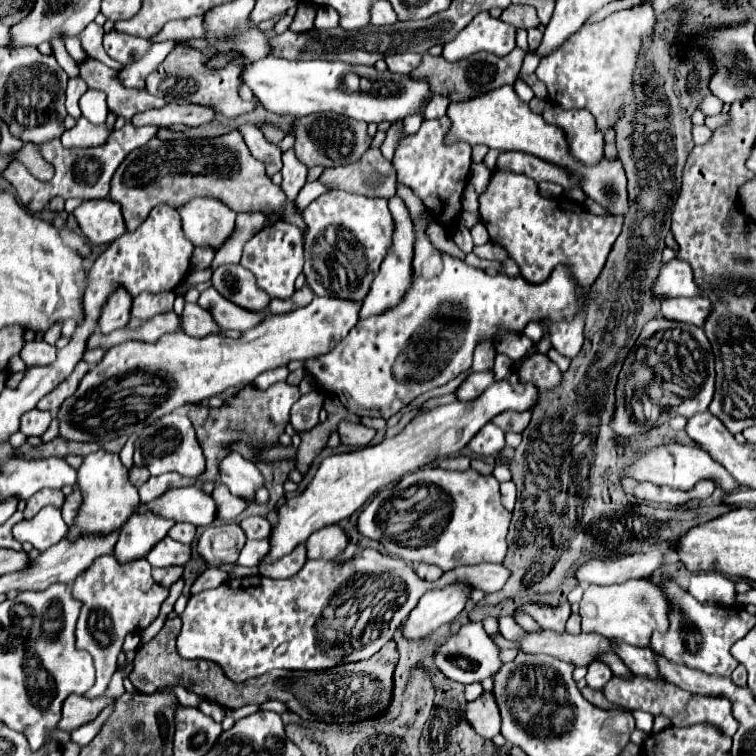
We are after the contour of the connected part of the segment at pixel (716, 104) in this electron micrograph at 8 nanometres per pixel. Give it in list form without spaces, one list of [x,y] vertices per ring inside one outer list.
[[[708,95],[708,97],[700,103],[698,109],[702,109],[704,115],[720,115],[720,113],[722,113],[722,107],[724,107],[724,103],[720,103],[720,99],[716,99],[714,95]]]

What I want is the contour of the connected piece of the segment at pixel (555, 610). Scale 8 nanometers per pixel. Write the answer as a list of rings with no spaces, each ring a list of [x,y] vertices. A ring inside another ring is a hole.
[[[562,603],[558,607],[546,607],[546,605],[524,605],[524,611],[534,617],[534,621],[542,629],[552,629],[552,631],[564,631],[566,621],[570,617],[570,605]]]

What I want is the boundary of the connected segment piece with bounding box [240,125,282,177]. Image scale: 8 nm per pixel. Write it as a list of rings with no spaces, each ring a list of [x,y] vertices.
[[[242,125],[240,133],[244,135],[244,141],[246,141],[250,153],[266,165],[268,177],[272,177],[274,173],[278,173],[282,169],[282,151],[280,151],[280,147],[270,143],[260,129],[256,129],[254,125]]]

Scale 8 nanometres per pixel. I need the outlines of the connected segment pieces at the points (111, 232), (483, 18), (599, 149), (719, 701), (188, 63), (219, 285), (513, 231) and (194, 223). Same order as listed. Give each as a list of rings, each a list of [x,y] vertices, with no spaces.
[[[86,199],[74,209],[80,229],[92,245],[110,245],[126,233],[120,203],[106,199]]]
[[[488,11],[478,13],[468,27],[464,27],[454,41],[444,45],[442,57],[446,61],[460,61],[478,51],[508,55],[516,47],[516,29],[510,23],[504,23],[492,17]]]
[[[548,101],[542,117],[556,127],[562,127],[566,131],[568,147],[572,155],[578,155],[578,159],[586,165],[598,163],[598,159],[604,159],[604,137],[596,129],[594,117],[586,109],[570,109],[564,111],[556,103]]]
[[[636,675],[634,679],[626,681],[626,679],[610,679],[608,685],[604,687],[604,693],[608,697],[608,701],[612,701],[614,705],[622,707],[622,709],[640,709],[652,715],[666,715],[670,717],[674,727],[692,727],[692,725],[700,725],[700,723],[708,723],[718,727],[720,731],[724,731],[724,735],[732,737],[738,729],[738,723],[732,715],[732,703],[728,703],[726,697],[702,697],[702,695],[692,695],[672,683],[664,683],[664,681],[650,681],[648,677],[640,677]]]
[[[178,47],[176,51],[172,51],[164,63],[152,71],[146,77],[146,91],[150,95],[156,95],[160,99],[164,99],[166,103],[200,103],[200,105],[212,105],[216,107],[224,117],[238,117],[244,113],[252,113],[258,107],[258,101],[244,101],[238,95],[238,87],[242,85],[240,81],[240,73],[244,71],[246,65],[250,65],[250,59],[238,59],[236,63],[230,63],[224,69],[208,69],[204,67],[204,59],[208,59],[212,55],[212,51],[208,53],[200,53],[196,49],[184,49]]]
[[[220,265],[212,273],[212,285],[222,297],[250,311],[262,311],[270,303],[270,297],[258,289],[256,277],[242,265]]]
[[[496,167],[492,171],[490,183],[488,183],[484,195],[480,195],[480,217],[482,217],[482,223],[486,225],[490,237],[494,233],[494,241],[508,249],[508,255],[520,265],[520,275],[530,283],[546,281],[556,265],[566,263],[572,267],[572,273],[578,279],[578,283],[582,283],[584,287],[590,287],[596,281],[596,277],[600,275],[600,271],[606,263],[606,257],[622,229],[620,215],[618,217],[616,215],[598,217],[566,197],[546,199],[538,193],[538,183],[534,179],[526,177],[524,173],[514,173],[514,171],[500,169],[500,167]]]
[[[192,199],[178,211],[186,239],[214,251],[224,245],[236,219],[236,213],[218,199]]]

